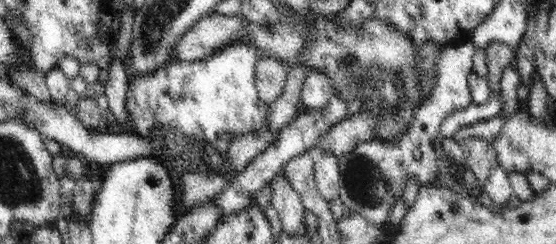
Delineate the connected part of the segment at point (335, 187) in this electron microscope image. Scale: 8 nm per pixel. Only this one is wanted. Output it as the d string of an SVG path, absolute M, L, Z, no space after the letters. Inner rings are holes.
M326 151L320 159L314 162L315 183L319 195L327 203L339 198L339 158Z

